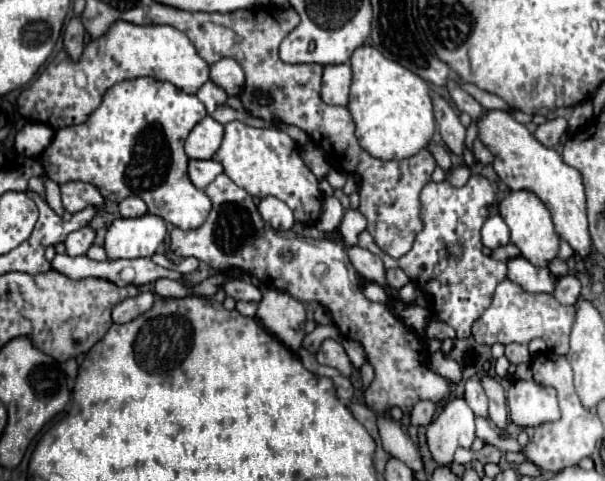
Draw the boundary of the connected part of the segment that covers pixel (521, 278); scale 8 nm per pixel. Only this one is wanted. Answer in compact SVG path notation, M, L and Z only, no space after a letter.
M525 257L511 259L507 267L509 279L517 285L523 285L523 289L527 289L529 293L553 293L557 279L551 275L549 269L535 267Z

